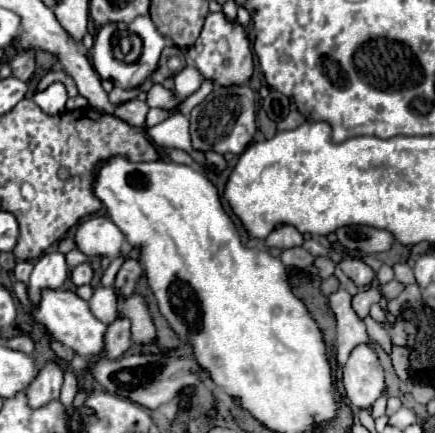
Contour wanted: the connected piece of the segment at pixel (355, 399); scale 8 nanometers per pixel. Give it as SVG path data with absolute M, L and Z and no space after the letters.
M360 344L351 352L344 366L344 390L350 404L370 408L384 390L384 370L376 352Z

